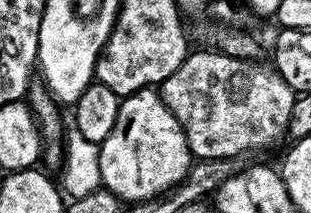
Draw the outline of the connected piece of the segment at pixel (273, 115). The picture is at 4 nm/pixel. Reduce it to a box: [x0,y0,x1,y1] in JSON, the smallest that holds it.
[161,48,295,159]

